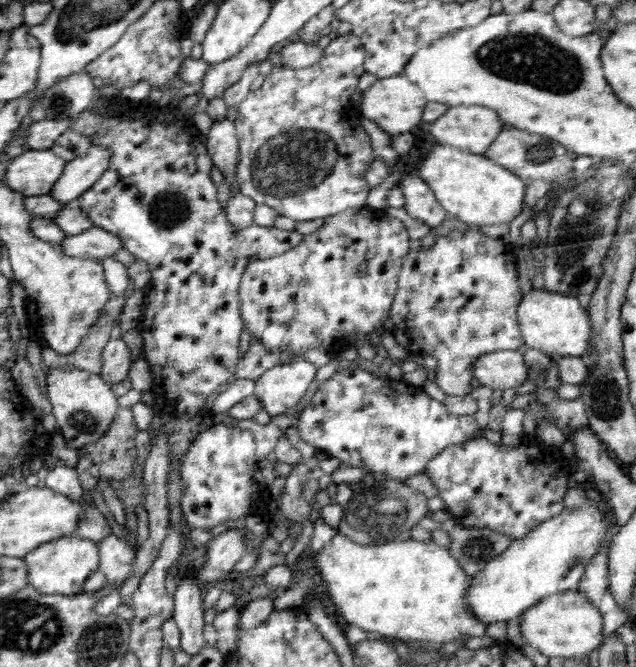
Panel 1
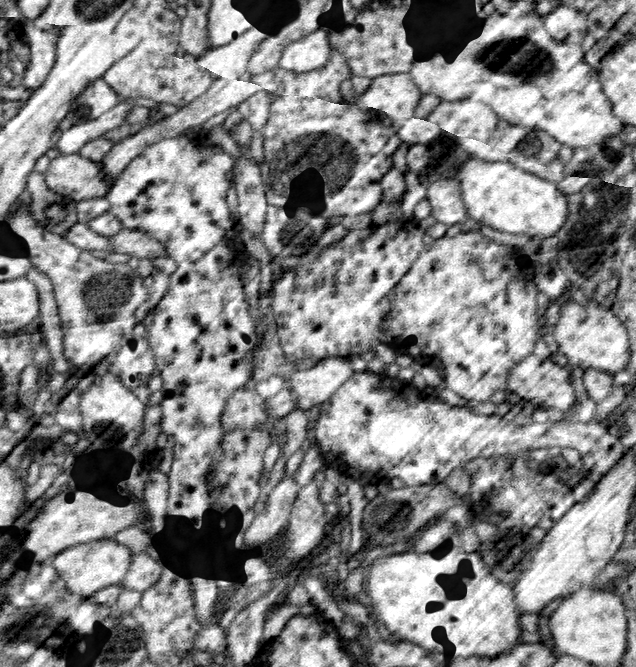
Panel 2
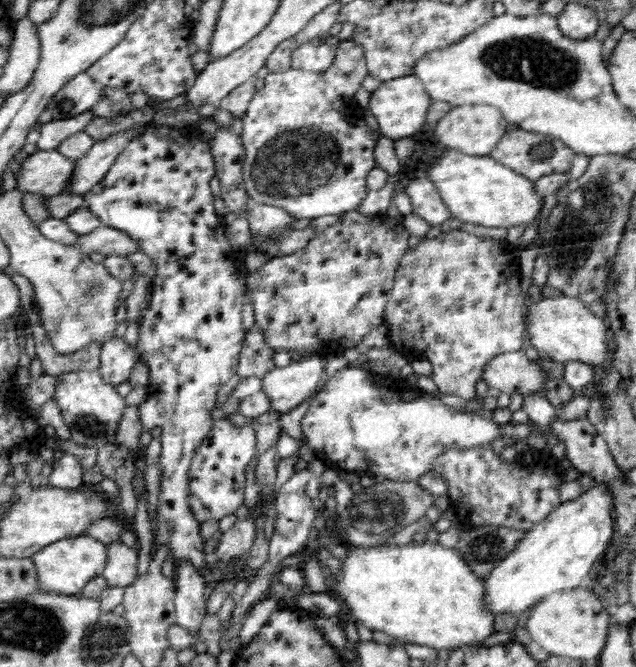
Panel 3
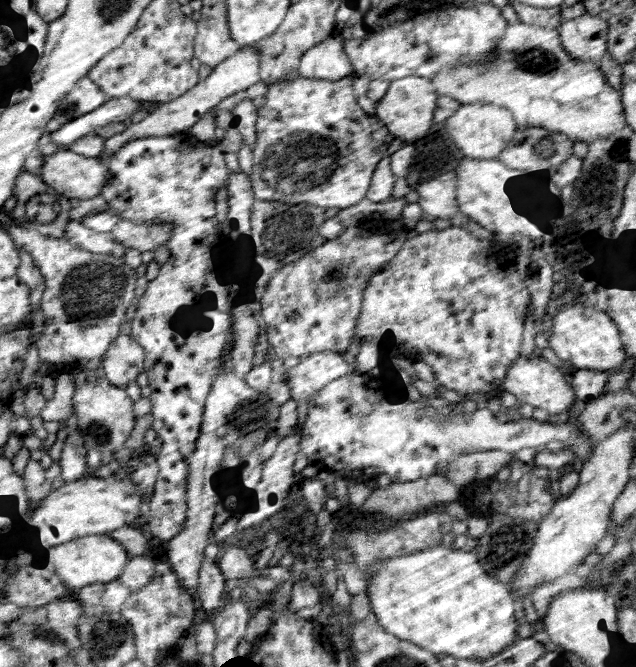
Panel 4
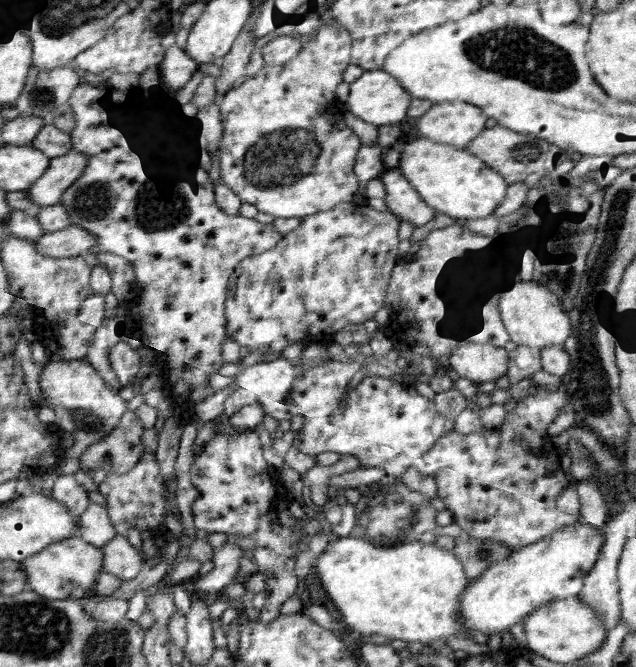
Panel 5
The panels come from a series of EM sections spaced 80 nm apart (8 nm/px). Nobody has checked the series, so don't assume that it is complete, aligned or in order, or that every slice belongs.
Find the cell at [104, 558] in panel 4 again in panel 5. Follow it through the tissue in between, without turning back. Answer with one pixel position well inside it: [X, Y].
[67, 570]

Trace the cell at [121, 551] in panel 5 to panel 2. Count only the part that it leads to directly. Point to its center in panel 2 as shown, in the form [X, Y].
[145, 572]

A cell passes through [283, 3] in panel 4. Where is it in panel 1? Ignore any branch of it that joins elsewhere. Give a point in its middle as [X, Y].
[240, 17]

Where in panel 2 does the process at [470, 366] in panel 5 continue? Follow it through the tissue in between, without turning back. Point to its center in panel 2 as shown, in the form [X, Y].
[539, 380]

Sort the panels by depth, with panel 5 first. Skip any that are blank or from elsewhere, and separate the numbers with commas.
5, 1, 3, 2, 4

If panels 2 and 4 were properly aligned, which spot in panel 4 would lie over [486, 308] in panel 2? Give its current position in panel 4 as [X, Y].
[472, 304]

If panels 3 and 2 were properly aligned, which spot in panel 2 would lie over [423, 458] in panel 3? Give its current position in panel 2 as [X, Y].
[437, 462]

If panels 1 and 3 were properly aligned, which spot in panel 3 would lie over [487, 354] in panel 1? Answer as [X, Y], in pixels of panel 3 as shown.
[487, 354]

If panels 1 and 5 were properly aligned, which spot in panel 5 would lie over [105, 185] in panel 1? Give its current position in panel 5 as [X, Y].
[94, 181]

